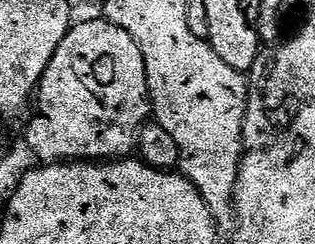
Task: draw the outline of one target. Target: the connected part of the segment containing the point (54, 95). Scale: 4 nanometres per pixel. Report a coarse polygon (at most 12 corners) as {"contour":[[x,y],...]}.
{"contour":[[73,23],[40,79],[44,164],[131,157],[150,120],[138,42]]}

